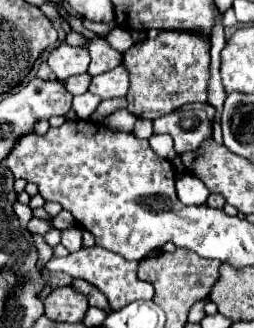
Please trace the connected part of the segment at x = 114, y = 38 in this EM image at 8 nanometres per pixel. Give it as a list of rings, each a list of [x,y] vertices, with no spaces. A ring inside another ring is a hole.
[[[116,27],[114,31],[110,31],[108,35],[106,35],[106,41],[116,49],[116,51],[126,51],[130,45],[132,45],[132,39],[130,39],[130,33],[126,31],[126,29],[120,29],[120,27]]]

